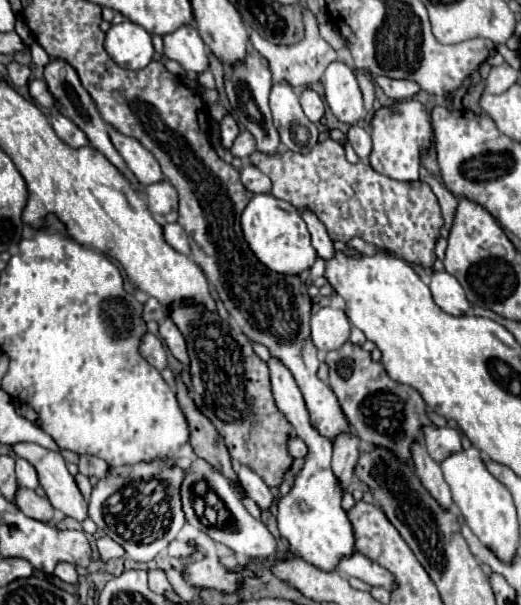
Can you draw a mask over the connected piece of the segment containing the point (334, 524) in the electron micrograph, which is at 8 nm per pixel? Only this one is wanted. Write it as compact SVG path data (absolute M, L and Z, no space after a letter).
M273 356L269 358L267 366L271 372L271 388L273 388L277 408L293 424L295 434L309 446L309 454L305 456L305 466L299 472L299 476L295 478L295 486L277 504L279 532L283 538L289 540L293 552L299 558L303 558L305 562L313 564L315 568L319 568L323 572L333 572L343 558L349 558L355 554L353 526L351 526L345 510L341 508L343 490L339 488L337 478L333 476L333 470L331 470L333 444L311 426L309 412L305 408L305 400L301 396L301 390L295 382L293 374L289 372L289 368L283 366L279 360L275 360Z

